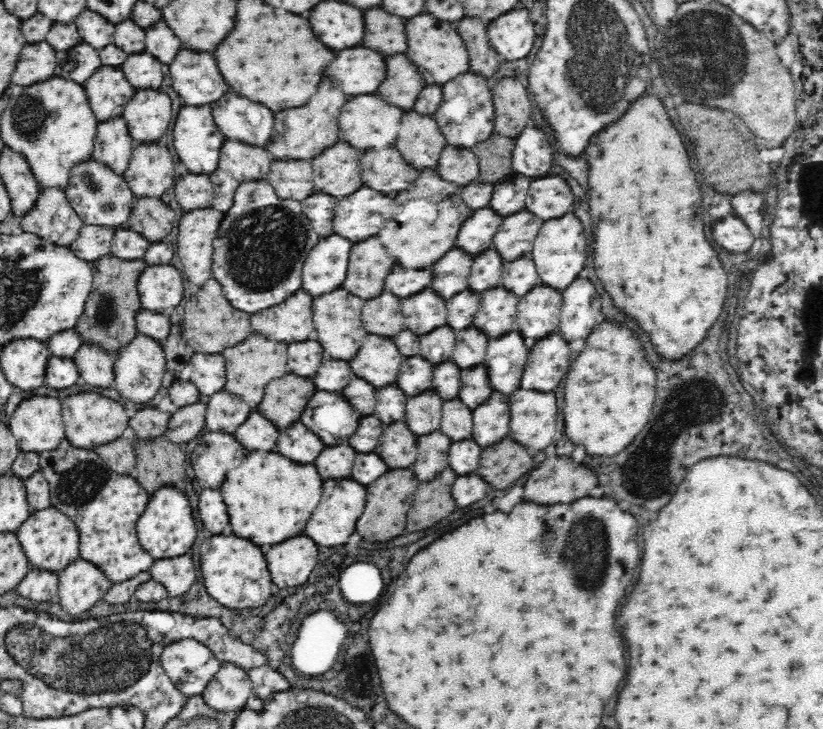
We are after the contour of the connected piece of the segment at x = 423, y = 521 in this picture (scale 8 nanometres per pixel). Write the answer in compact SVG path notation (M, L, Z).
M448 466L434 480L419 483L414 505L408 512L408 532L426 530L456 510L451 486L457 477Z

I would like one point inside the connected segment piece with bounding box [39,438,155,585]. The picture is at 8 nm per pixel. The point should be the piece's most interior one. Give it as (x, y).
(105, 506)

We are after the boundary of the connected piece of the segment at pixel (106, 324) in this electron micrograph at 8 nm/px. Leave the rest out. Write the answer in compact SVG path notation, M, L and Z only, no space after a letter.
M114 255L101 258L99 261L92 263L93 274L93 291L89 294L84 312L80 314L78 322L73 327L80 335L83 343L102 348L102 351L110 353L110 355L117 358L119 352L125 349L129 344L140 334L137 327L137 314L143 309L141 305L141 298L138 292L138 281L145 271L145 259L140 260L124 260Z

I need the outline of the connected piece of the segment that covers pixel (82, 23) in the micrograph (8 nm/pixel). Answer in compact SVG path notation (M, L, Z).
M88 8L74 20L74 24L76 24L78 32L80 32L80 38L86 44L90 44L92 48L96 48L96 50L106 48L108 44L114 42L116 25Z

